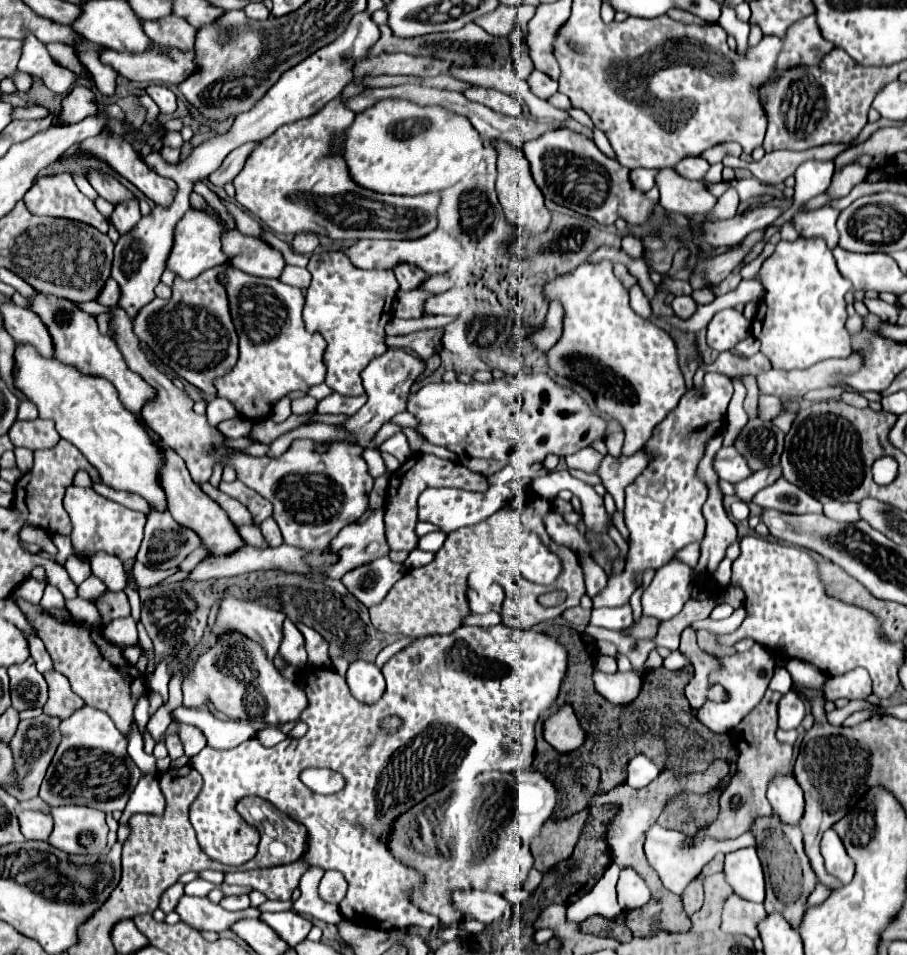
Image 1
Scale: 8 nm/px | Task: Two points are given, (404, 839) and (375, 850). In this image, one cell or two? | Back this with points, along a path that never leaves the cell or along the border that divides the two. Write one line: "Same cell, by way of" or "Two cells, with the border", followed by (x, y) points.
Two cells, with the border (386, 842), (389, 851), (395, 856), (395, 859), (398, 859), (407, 867), (418, 871), (422, 877), (421, 884), (415, 887), (409, 893), (409, 896)

